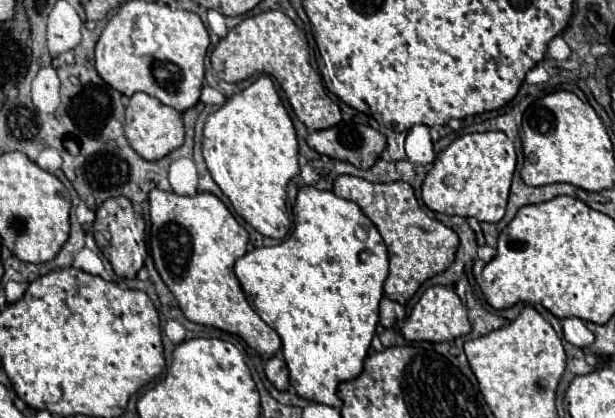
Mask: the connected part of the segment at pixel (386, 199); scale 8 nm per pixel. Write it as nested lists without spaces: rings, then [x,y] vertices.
[[[338,176],[332,188],[336,196],[356,202],[386,242],[390,256],[390,274],[384,282],[384,294],[394,302],[406,304],[424,280],[444,272],[452,264],[458,246],[456,232],[448,230],[448,226],[442,222],[426,216],[426,212],[418,206],[414,190],[408,182],[374,184],[356,176]]]

